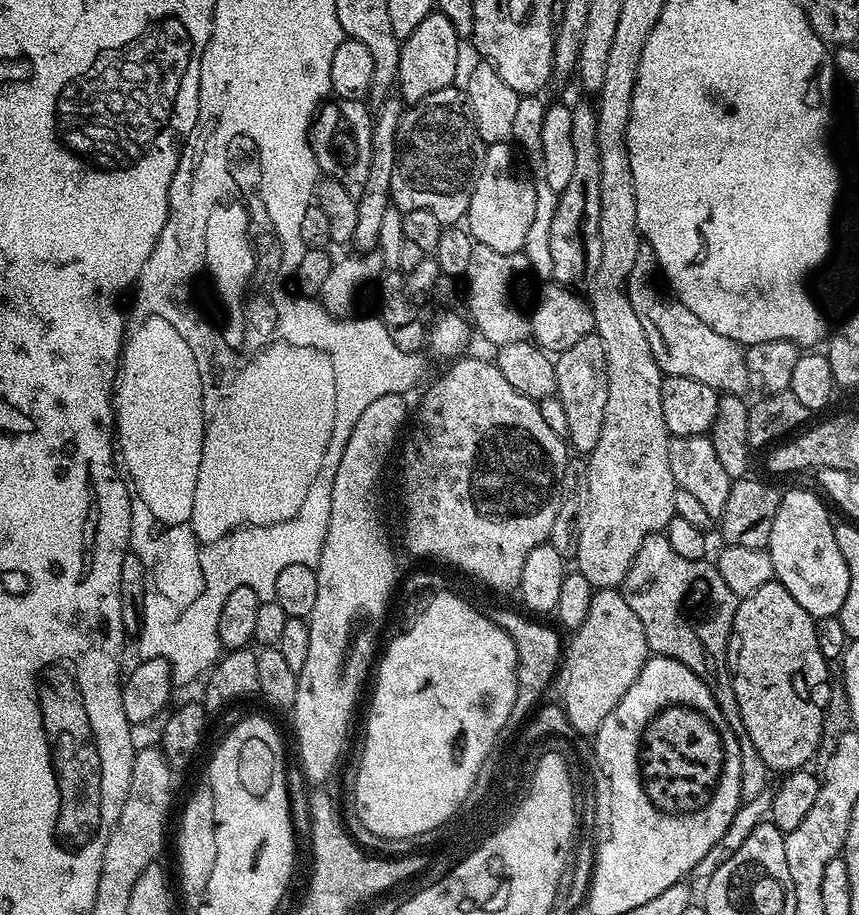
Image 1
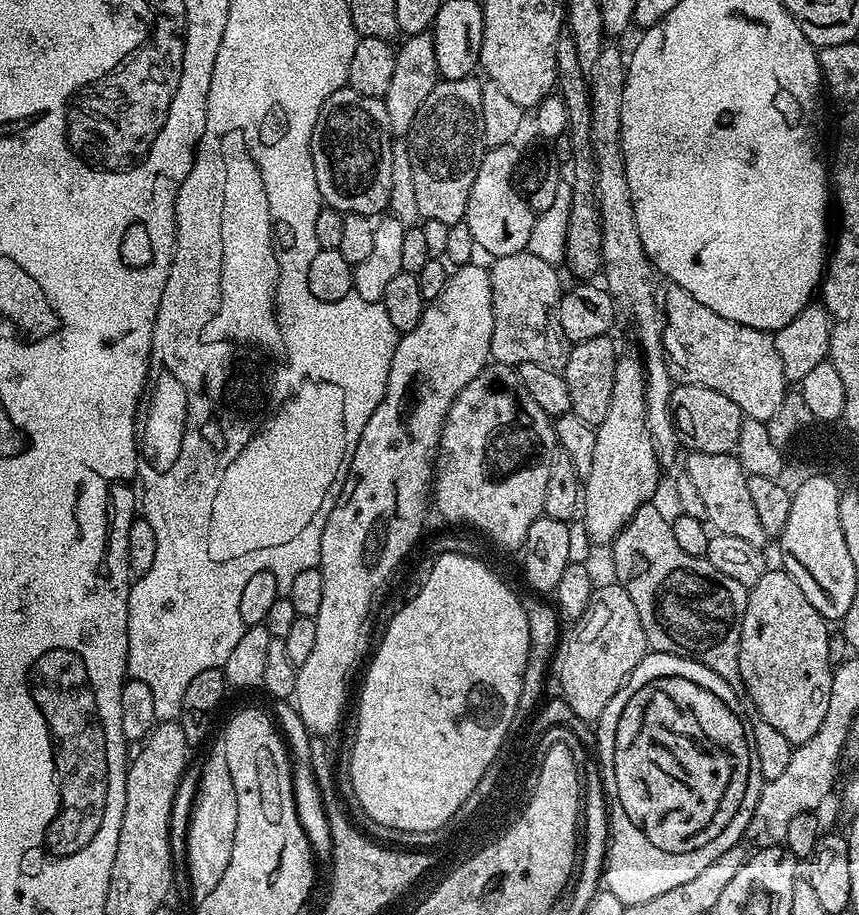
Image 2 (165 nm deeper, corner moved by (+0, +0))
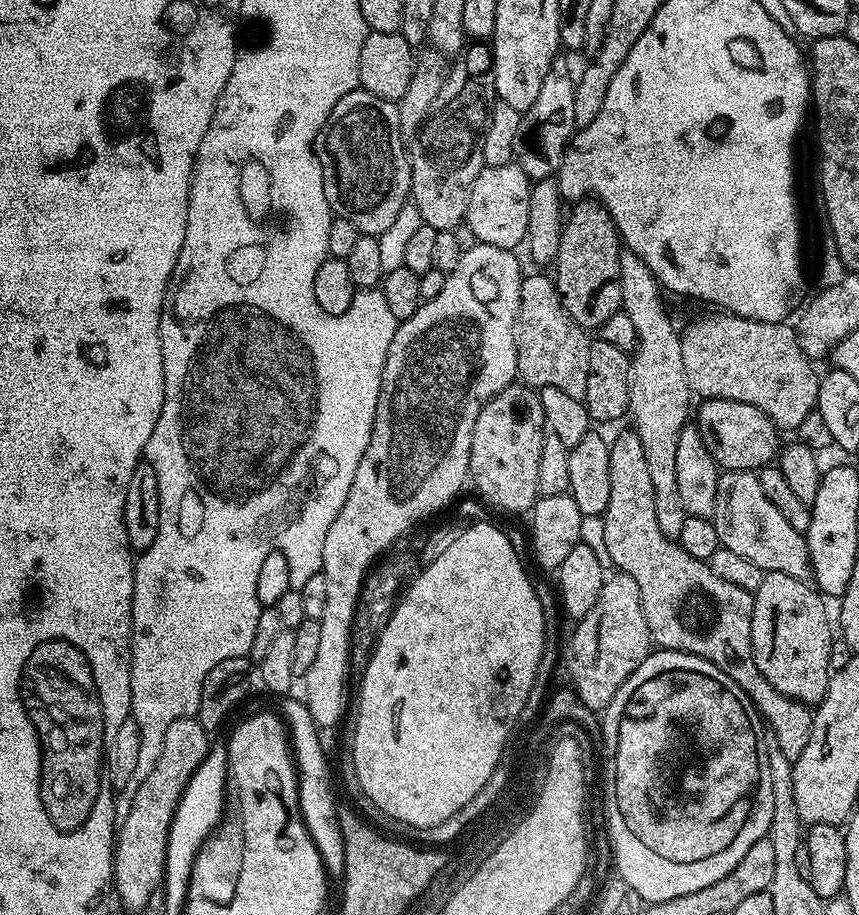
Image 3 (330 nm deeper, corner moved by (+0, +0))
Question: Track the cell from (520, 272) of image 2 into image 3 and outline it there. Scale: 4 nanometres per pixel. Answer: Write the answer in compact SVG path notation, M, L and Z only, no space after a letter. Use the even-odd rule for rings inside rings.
M525 275L521 279L520 305L516 318L516 370L525 385L537 389L558 386L558 390L566 390L566 394L583 400L590 370L590 340L584 336L587 336L585 329L568 319L556 289L556 281L551 275Z

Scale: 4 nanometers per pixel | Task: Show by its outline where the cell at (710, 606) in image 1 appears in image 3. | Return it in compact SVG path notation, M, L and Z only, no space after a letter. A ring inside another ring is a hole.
M635 430L620 432L611 437L610 450L610 506L606 506L602 517L604 523L604 548L602 552L610 561L613 569L630 574L638 586L638 594L642 594L642 614L646 614L646 626L650 630L653 641L661 649L669 652L685 652L691 656L701 656L718 670L722 670L744 691L760 714L771 739L778 742L778 750L786 754L786 758L795 762L802 758L802 750L806 750L806 742L810 742L813 709L801 700L794 700L784 692L779 692L758 670L752 653L752 598L753 593L742 586L734 586L734 582L726 582L714 574L711 563L690 558L686 550L680 548L673 537L667 536L658 526L658 517L654 514L654 486L650 483L650 469L646 466L646 453L642 450L642 438L638 438Z

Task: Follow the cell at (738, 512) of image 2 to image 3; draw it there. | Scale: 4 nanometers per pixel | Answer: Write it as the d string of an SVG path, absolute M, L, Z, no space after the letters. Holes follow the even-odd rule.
M721 471L718 478L716 509L710 518L718 530L720 547L734 550L746 562L754 562L763 572L790 574L790 578L808 580L812 564L808 561L808 541L805 533L794 530L782 513L771 504L762 490L762 482L756 472Z

